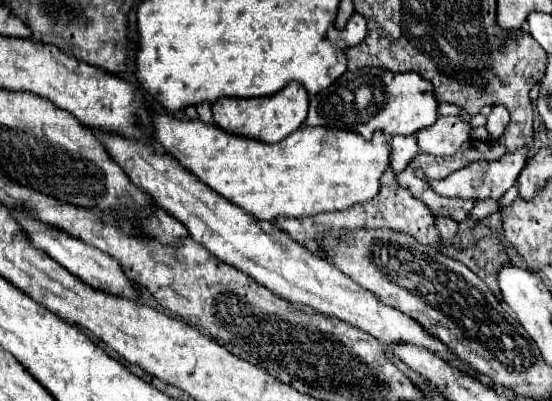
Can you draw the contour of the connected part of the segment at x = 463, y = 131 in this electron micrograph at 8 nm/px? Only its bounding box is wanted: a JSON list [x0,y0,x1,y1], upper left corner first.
[415,116,471,156]

